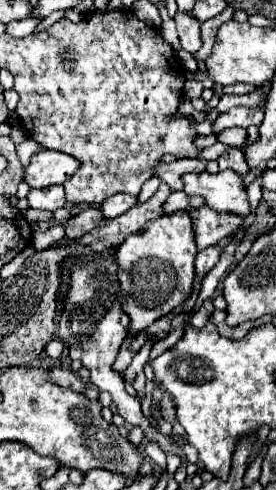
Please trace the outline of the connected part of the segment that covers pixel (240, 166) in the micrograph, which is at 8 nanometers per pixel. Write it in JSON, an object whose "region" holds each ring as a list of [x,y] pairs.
{"region":[[[226,149],[218,159],[210,161],[206,165],[206,171],[208,173],[218,173],[218,171],[224,171],[224,169],[232,169],[234,173],[248,173],[248,163],[244,159],[244,153],[242,149]]]}

